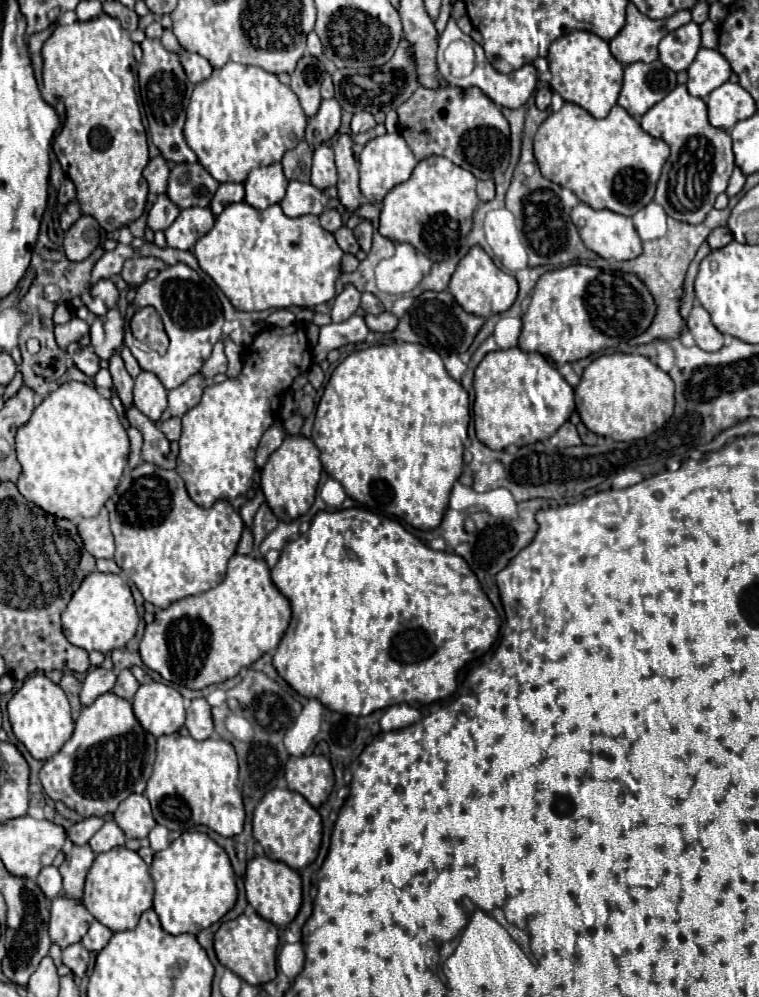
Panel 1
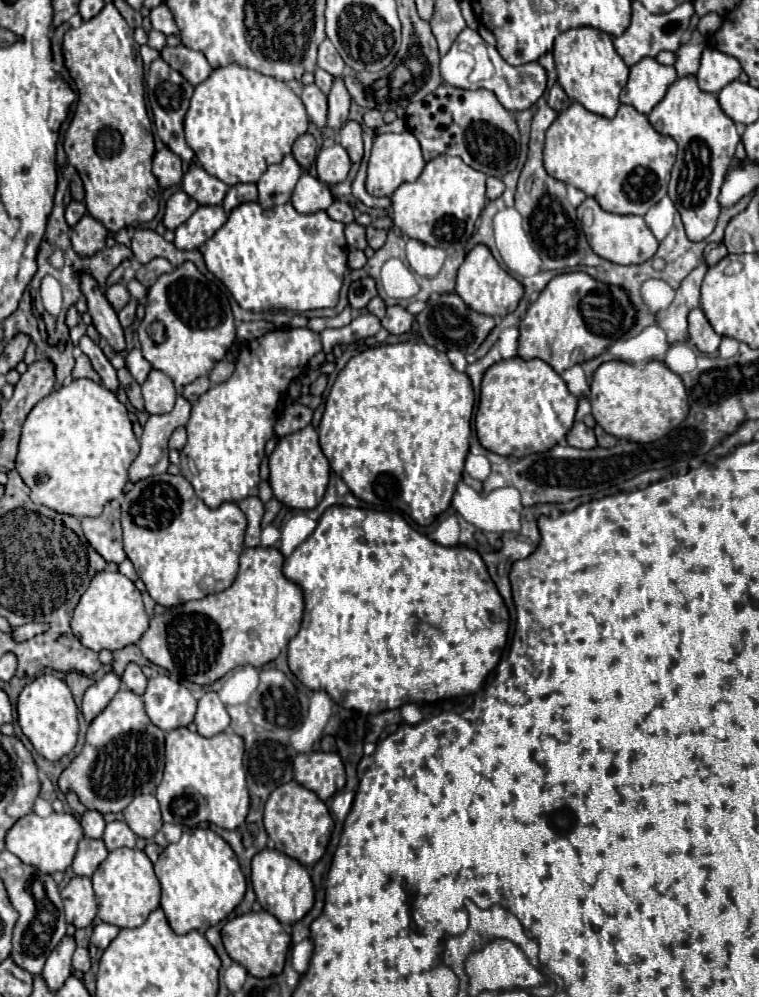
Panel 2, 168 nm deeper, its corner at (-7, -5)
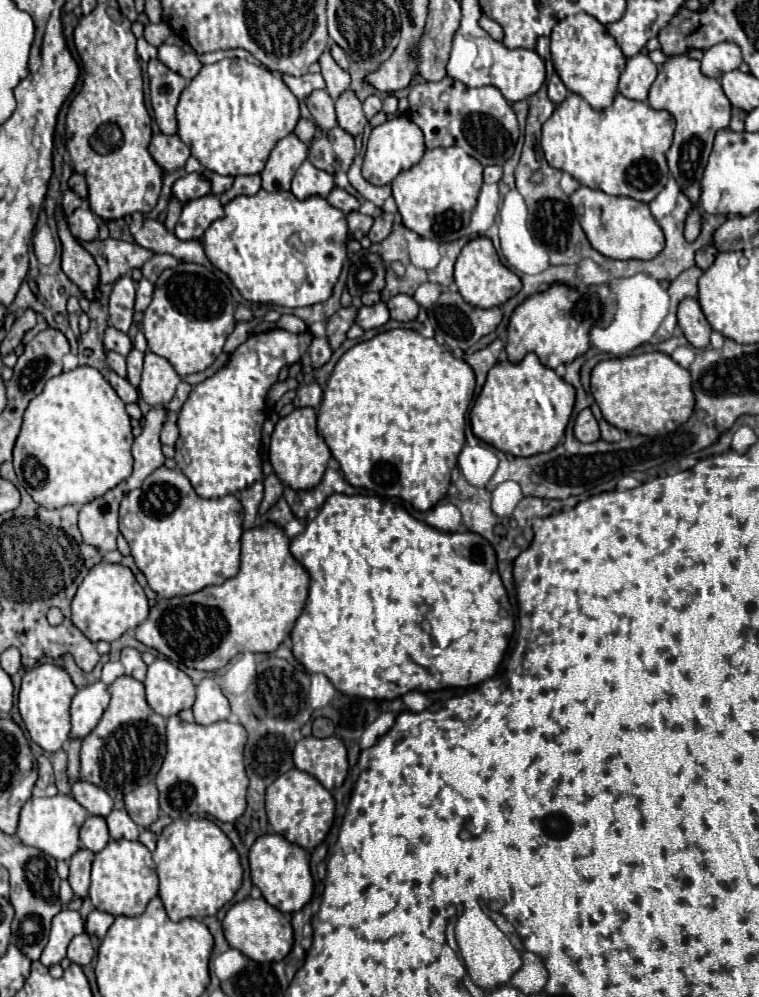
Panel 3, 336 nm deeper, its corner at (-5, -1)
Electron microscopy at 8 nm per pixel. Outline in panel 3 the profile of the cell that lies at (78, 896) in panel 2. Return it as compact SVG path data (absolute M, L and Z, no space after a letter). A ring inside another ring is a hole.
M78 849L70 859L70 875L68 881L76 893L76 897L88 897L90 887L90 865L92 865L94 853L88 849Z

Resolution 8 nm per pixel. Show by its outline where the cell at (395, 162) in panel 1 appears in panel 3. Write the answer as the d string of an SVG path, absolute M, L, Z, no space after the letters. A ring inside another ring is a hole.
M400 115L400 117L388 119L382 125L374 127L370 133L368 149L366 149L364 165L362 165L362 175L372 185L388 185L400 171L416 165L422 159L424 151L426 151L426 147L424 147L422 129L410 117Z

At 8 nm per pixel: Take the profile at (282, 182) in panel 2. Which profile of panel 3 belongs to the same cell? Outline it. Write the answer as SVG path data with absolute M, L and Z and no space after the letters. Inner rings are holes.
M294 133L278 141L262 171L262 187L266 191L288 191L290 181L302 161L308 157L308 143L300 141Z

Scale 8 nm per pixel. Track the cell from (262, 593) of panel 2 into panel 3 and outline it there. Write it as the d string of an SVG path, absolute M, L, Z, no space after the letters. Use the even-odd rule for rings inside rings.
M266 521L262 527L252 527L242 533L242 565L236 577L224 581L222 585L204 587L198 593L186 597L158 599L150 609L150 615L136 629L136 639L146 647L152 647L166 655L170 661L184 667L196 667L202 671L222 669L234 655L242 651L254 653L272 653L292 631L298 615L308 597L310 575L290 553L290 539L284 529L272 521Z

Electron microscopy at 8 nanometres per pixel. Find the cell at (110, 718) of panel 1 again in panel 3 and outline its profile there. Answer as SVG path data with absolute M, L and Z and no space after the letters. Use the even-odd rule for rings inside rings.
M122 675L118 677L110 687L110 705L104 711L100 723L96 725L96 729L82 741L82 757L80 757L80 779L90 781L102 789L106 789L112 797L116 797L116 793L130 793L134 787L138 785L146 785L146 783L154 783L160 765L164 761L166 755L166 719L160 717L158 713L152 711L152 707L146 703L144 697L144 685L140 681L136 681L134 677Z

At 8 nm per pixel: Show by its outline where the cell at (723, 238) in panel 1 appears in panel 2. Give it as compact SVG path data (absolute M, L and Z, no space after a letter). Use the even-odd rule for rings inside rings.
M708 243L704 249L704 259L708 265L716 265L726 255L728 255L728 249L724 243Z

